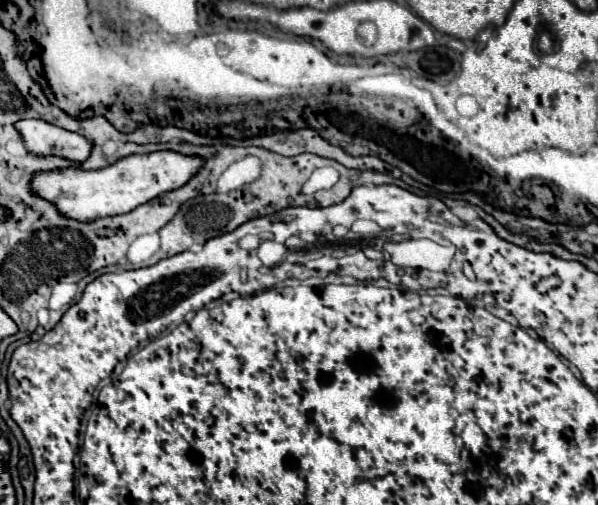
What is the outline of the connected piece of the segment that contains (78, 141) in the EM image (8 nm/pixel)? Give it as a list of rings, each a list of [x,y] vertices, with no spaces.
[[[20,120],[16,128],[22,134],[22,142],[28,152],[38,156],[62,156],[74,162],[84,162],[90,158],[94,144],[78,132],[64,130],[44,120]]]

